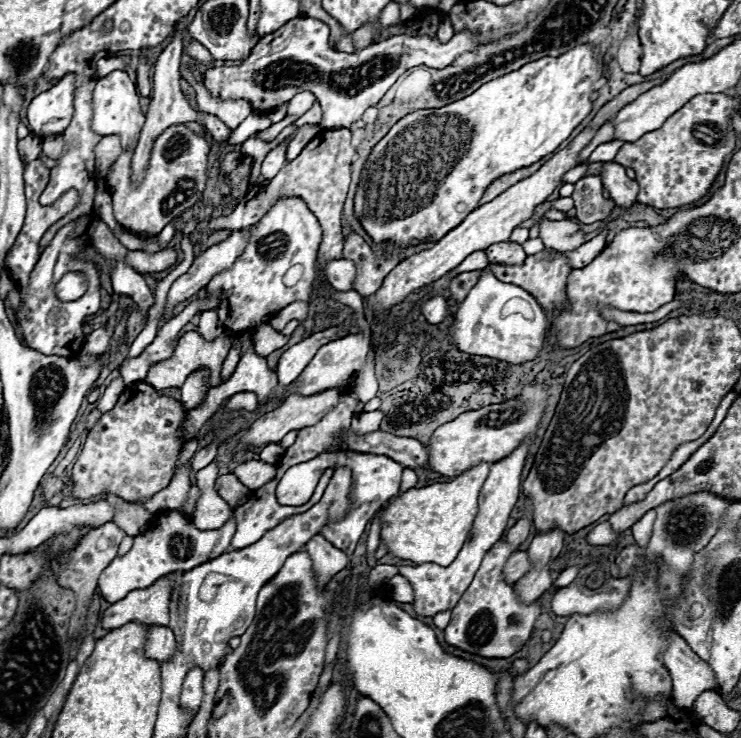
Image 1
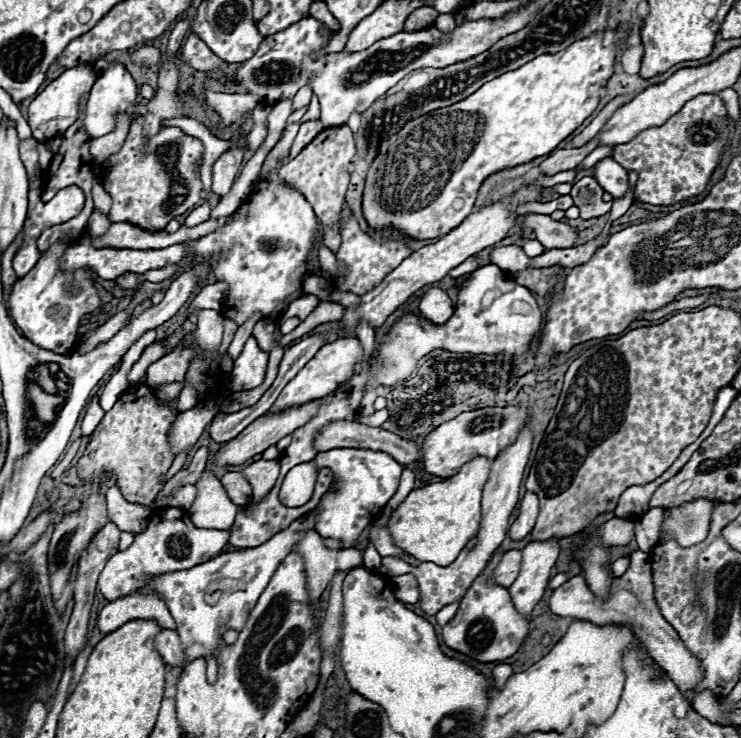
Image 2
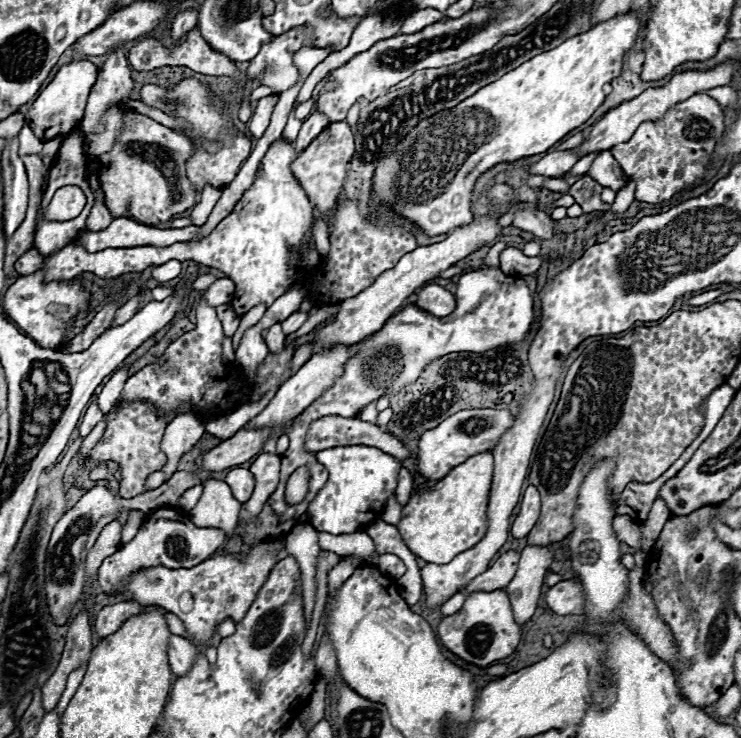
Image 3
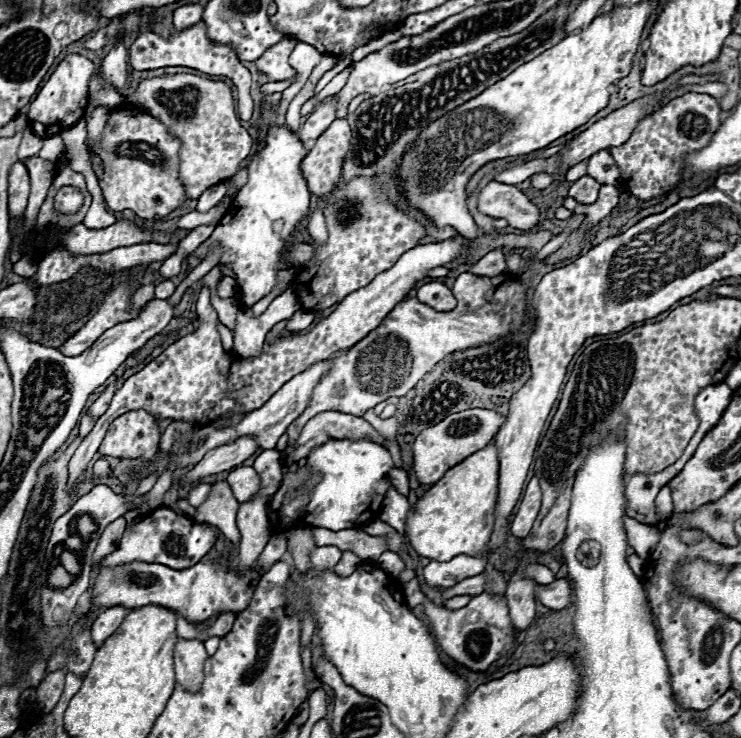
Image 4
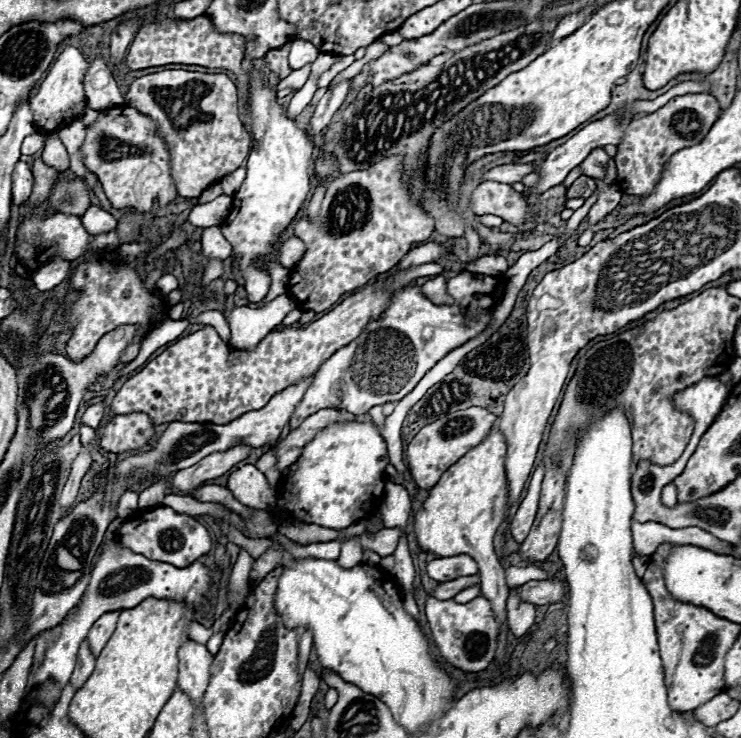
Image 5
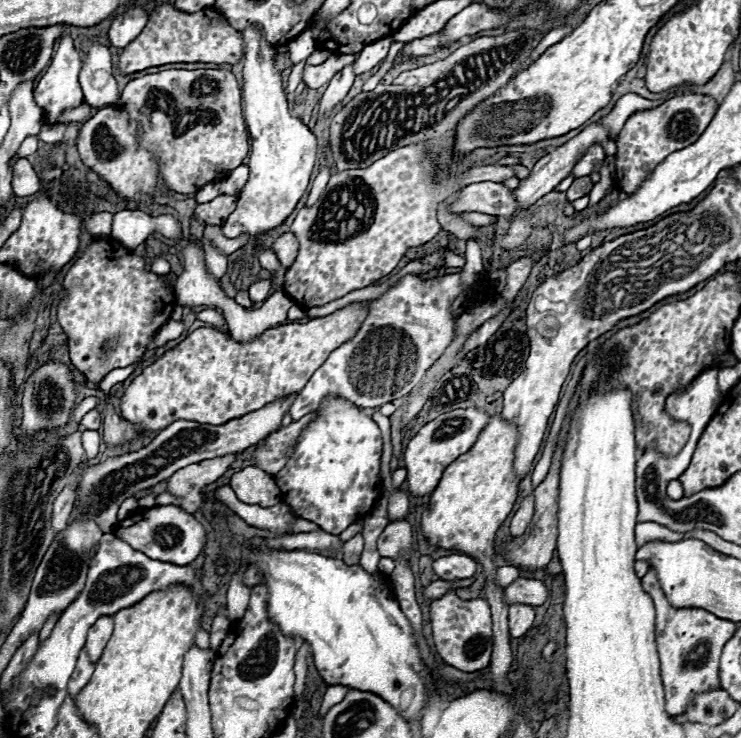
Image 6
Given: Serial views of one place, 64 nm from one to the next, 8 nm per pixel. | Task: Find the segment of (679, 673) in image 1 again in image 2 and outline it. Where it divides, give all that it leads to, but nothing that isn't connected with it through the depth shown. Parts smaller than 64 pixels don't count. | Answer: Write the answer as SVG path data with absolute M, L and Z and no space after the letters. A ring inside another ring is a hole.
M640 550L632 552L630 568L612 582L606 598L598 598L588 590L584 574L570 578L566 584L562 584L560 588L556 588L552 592L550 610L558 616L572 616L572 618L590 620L596 624L610 624L610 622L630 624L634 628L636 636L650 650L656 664L666 670L668 678L672 678L672 682L676 684L680 694L690 702L694 690L698 688L698 684L704 678L704 668L702 668L700 660L686 650L686 646L680 640L680 636L676 634L676 630L662 618L662 614L656 606L656 600L654 600L654 584L652 584L652 570L650 570L648 558L650 556L646 552L640 552Z

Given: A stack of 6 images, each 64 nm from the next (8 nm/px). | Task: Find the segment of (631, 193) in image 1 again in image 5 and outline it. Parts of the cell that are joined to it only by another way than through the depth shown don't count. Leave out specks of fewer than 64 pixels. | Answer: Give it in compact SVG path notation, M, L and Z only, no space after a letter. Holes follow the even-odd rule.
M596 148L580 166L582 166L582 172L586 176L592 176L592 178L604 178L606 176L606 166L610 162L610 156L602 150L602 148Z

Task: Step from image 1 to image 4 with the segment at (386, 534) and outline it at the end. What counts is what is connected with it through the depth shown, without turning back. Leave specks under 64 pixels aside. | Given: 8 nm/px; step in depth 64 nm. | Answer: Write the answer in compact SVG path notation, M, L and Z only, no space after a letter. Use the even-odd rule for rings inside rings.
M490 442L486 448L474 452L464 462L450 468L424 496L416 502L414 510L410 508L404 530L410 546L424 558L446 562L458 554L480 554L490 540L492 526L494 526L494 506L496 506L496 492L498 492L498 460L496 460L496 446Z

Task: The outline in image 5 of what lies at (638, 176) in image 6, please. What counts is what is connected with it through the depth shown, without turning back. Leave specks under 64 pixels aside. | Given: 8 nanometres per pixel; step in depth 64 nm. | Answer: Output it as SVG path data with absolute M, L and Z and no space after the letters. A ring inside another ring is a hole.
M686 94L672 98L660 110L634 118L626 128L624 140L618 144L618 152L614 156L620 186L626 194L648 196L652 188L660 182L660 172L664 172L672 154L680 148L690 148L692 144L700 144L708 134L708 128L716 124L720 116L720 104L710 94Z

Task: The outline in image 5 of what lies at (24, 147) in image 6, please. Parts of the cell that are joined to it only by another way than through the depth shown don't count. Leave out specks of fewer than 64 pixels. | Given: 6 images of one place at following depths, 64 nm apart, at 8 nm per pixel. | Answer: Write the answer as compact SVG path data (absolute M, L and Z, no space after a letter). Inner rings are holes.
M39 133L27 136L21 146L21 154L24 156L30 156L34 152L38 152L44 145L44 140Z

